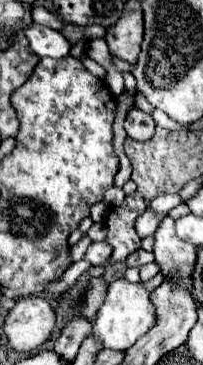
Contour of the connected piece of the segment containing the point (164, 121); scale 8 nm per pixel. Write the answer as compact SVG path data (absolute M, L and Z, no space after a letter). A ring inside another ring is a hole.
M155 108L152 112L152 117L157 126L163 127L168 130L182 130L182 124L177 123L170 119L163 111L160 109Z

